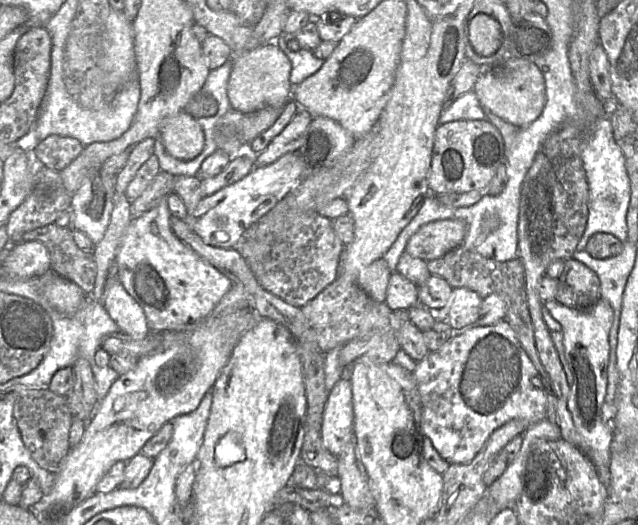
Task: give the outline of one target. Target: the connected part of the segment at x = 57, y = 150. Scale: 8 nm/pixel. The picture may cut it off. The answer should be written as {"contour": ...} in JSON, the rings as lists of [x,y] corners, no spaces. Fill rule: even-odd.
{"contour":[[[50,135],[33,146],[37,160],[44,166],[62,172],[83,151],[84,146],[75,138]]]}

